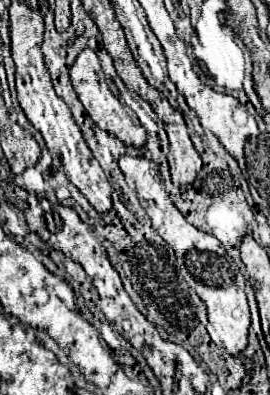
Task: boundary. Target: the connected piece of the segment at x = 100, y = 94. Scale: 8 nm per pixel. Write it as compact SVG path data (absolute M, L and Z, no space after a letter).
M86 48L86 50L82 50L82 52L78 54L74 66L70 68L70 80L72 80L72 86L74 86L74 90L76 90L78 98L80 98L80 102L84 104L88 116L94 120L94 124L96 124L100 130L104 130L104 132L116 136L116 138L122 140L126 146L142 148L142 146L146 144L146 130L144 130L144 126L142 126L140 122L136 122L134 116L130 116L128 108L110 92L110 88L108 88L108 84L106 84L106 78L104 78L104 72L102 72L102 68L100 68L100 60L98 60L98 56L96 56L94 50Z

